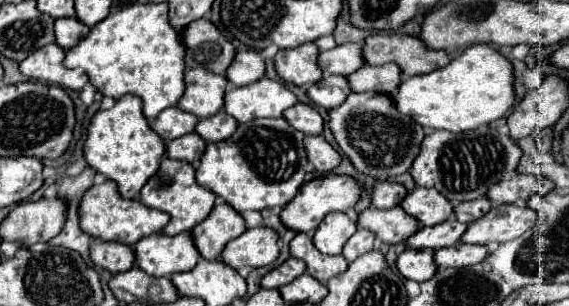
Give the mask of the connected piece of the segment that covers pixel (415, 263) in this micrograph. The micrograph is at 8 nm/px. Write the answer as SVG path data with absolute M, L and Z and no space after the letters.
M410 248L398 256L396 264L404 278L416 280L416 282L426 282L438 272L438 264L434 260L434 250L430 250L430 248L424 248L424 250Z

